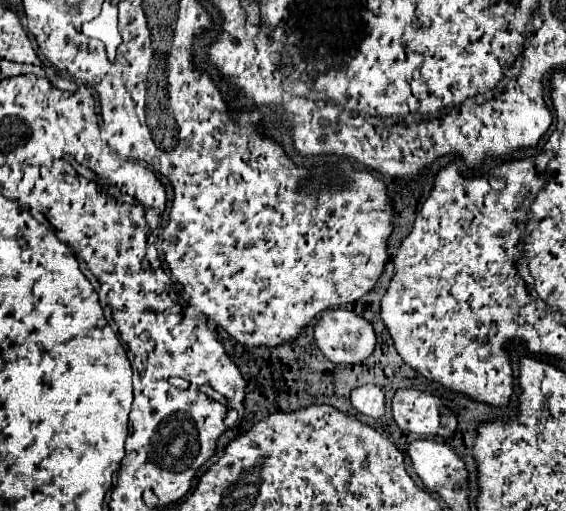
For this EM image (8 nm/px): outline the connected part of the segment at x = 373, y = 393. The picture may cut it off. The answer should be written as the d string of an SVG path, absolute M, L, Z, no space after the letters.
M372 384L360 386L360 388L356 388L352 392L350 400L352 400L352 406L360 414L366 414L366 416L370 416L374 420L382 418L384 412L386 412L386 408L384 408L384 394L382 394L382 390L378 386L372 386Z

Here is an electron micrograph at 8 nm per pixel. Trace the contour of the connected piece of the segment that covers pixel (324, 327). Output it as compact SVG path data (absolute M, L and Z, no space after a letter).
M346 308L326 312L314 328L314 338L316 338L318 348L324 352L324 356L332 360L334 364L358 364L366 360L374 352L374 346L376 346L376 334L374 334L372 324Z

